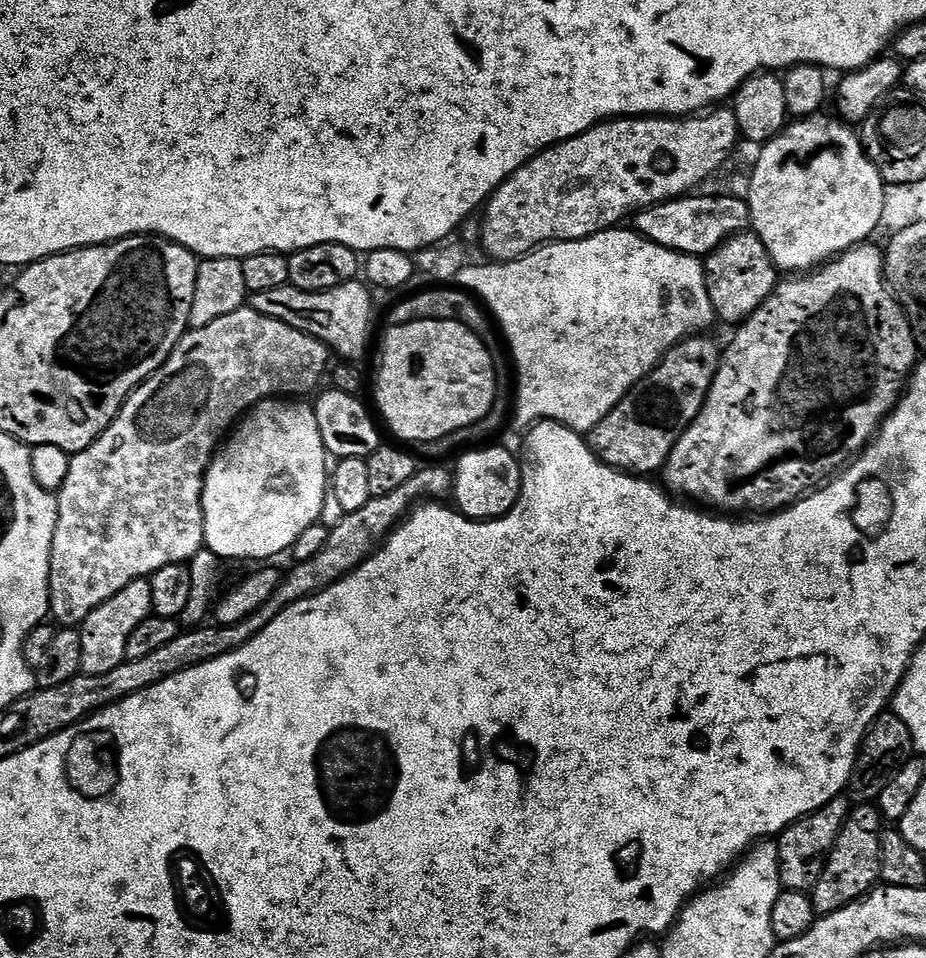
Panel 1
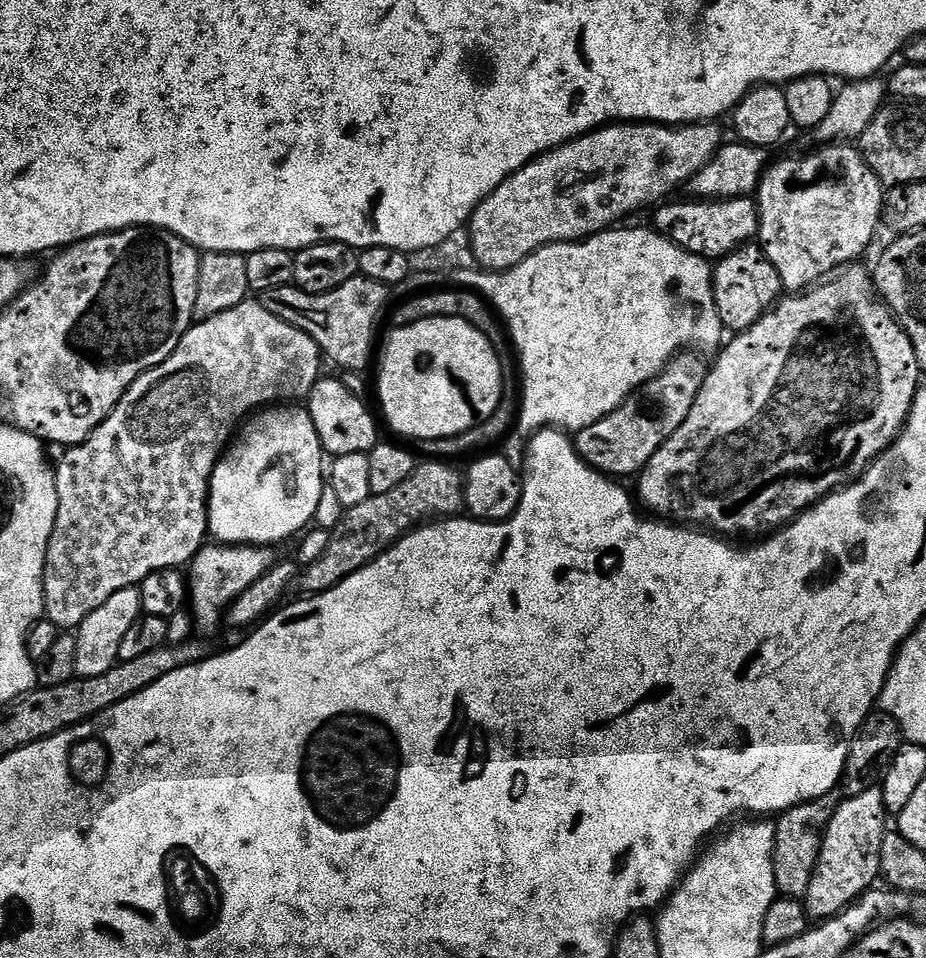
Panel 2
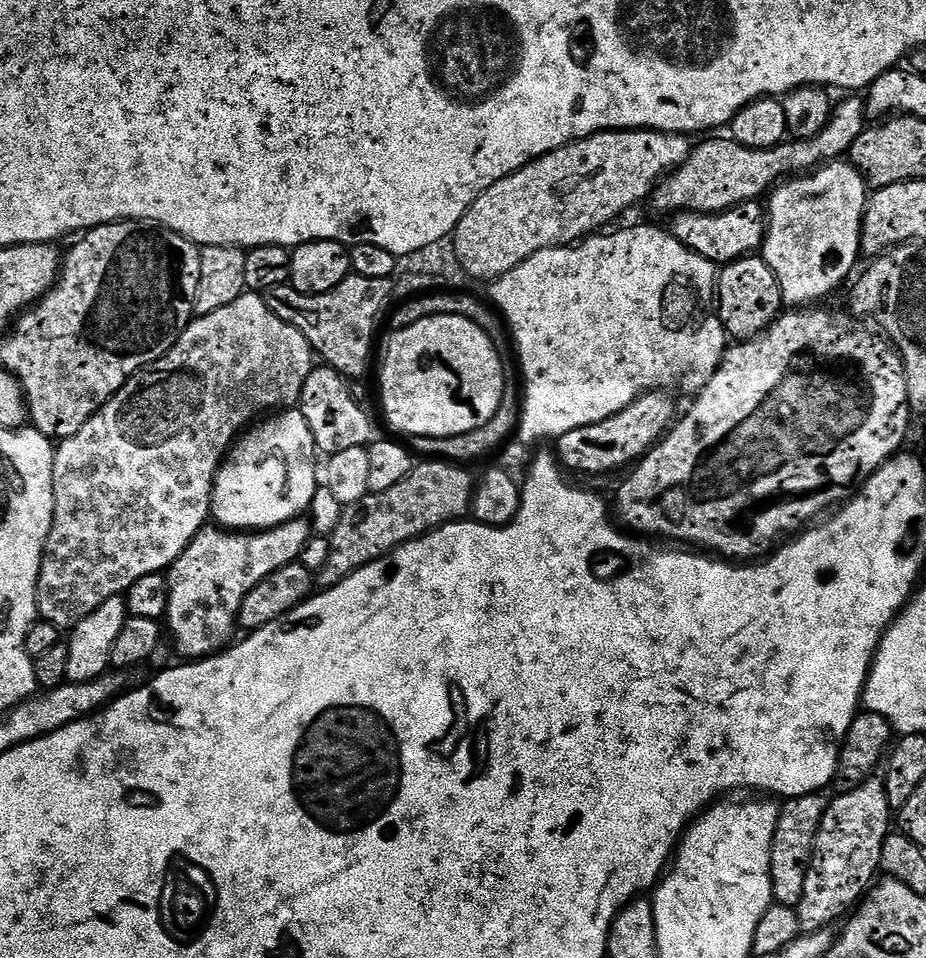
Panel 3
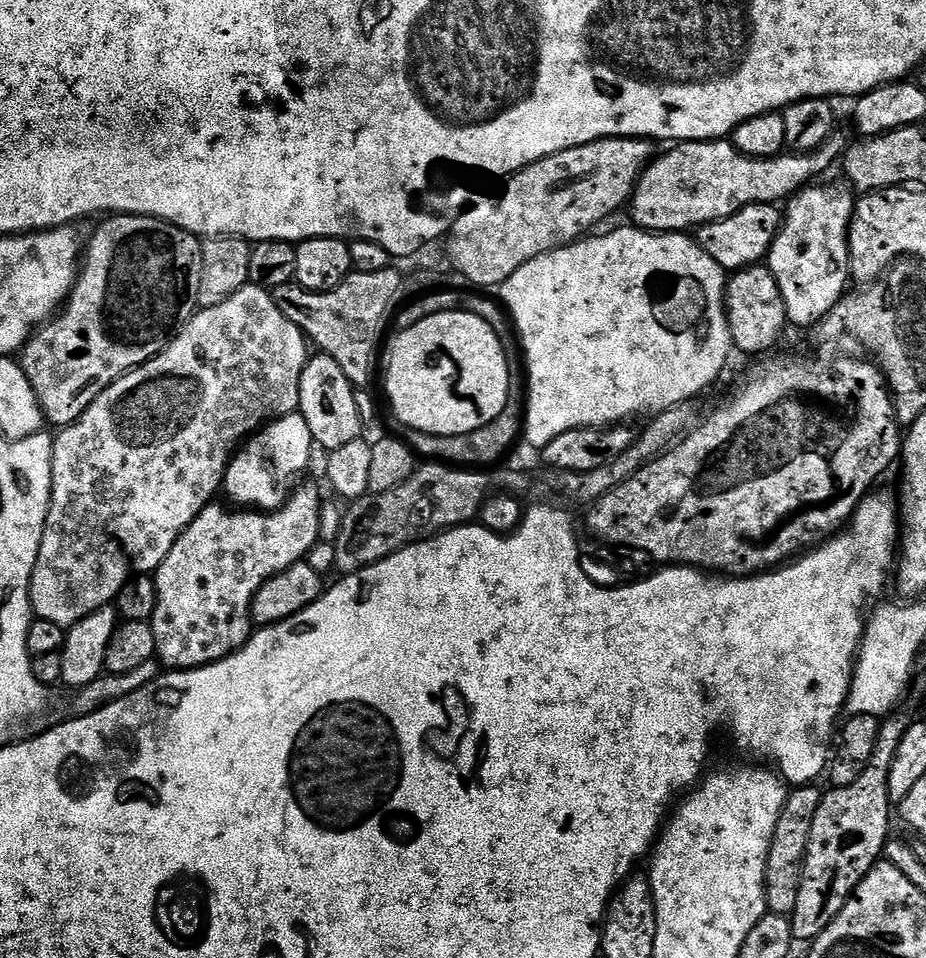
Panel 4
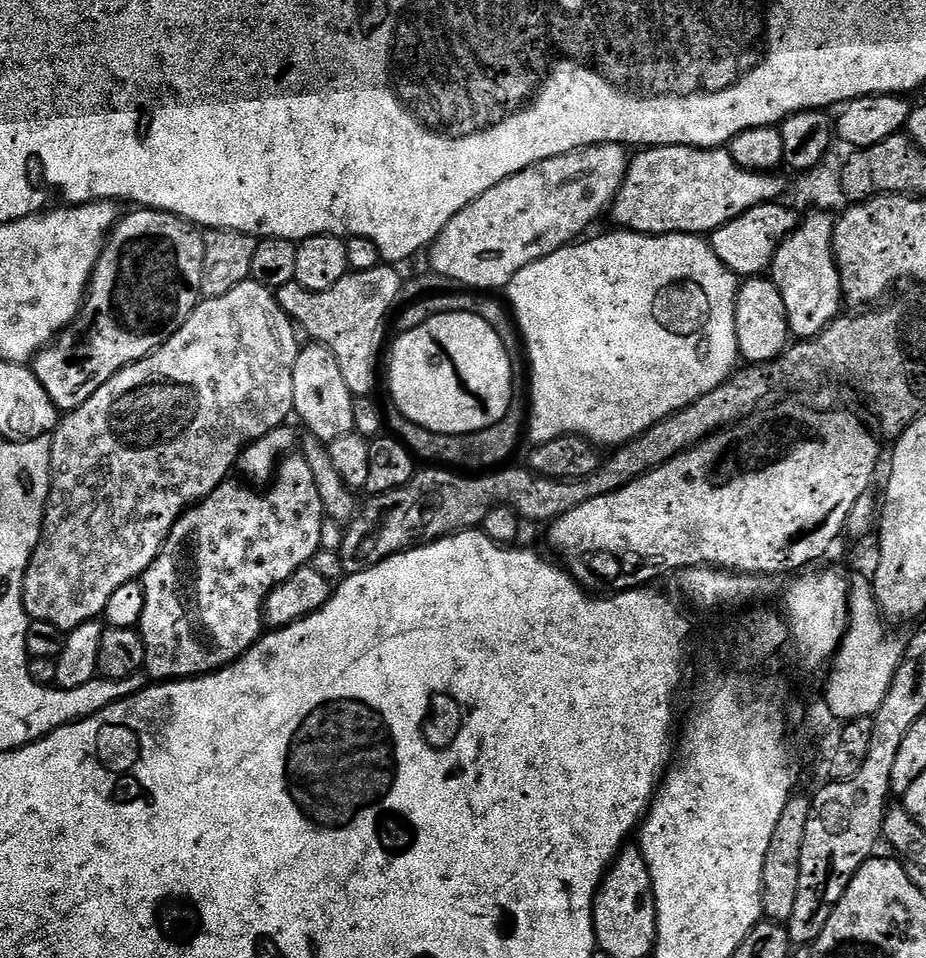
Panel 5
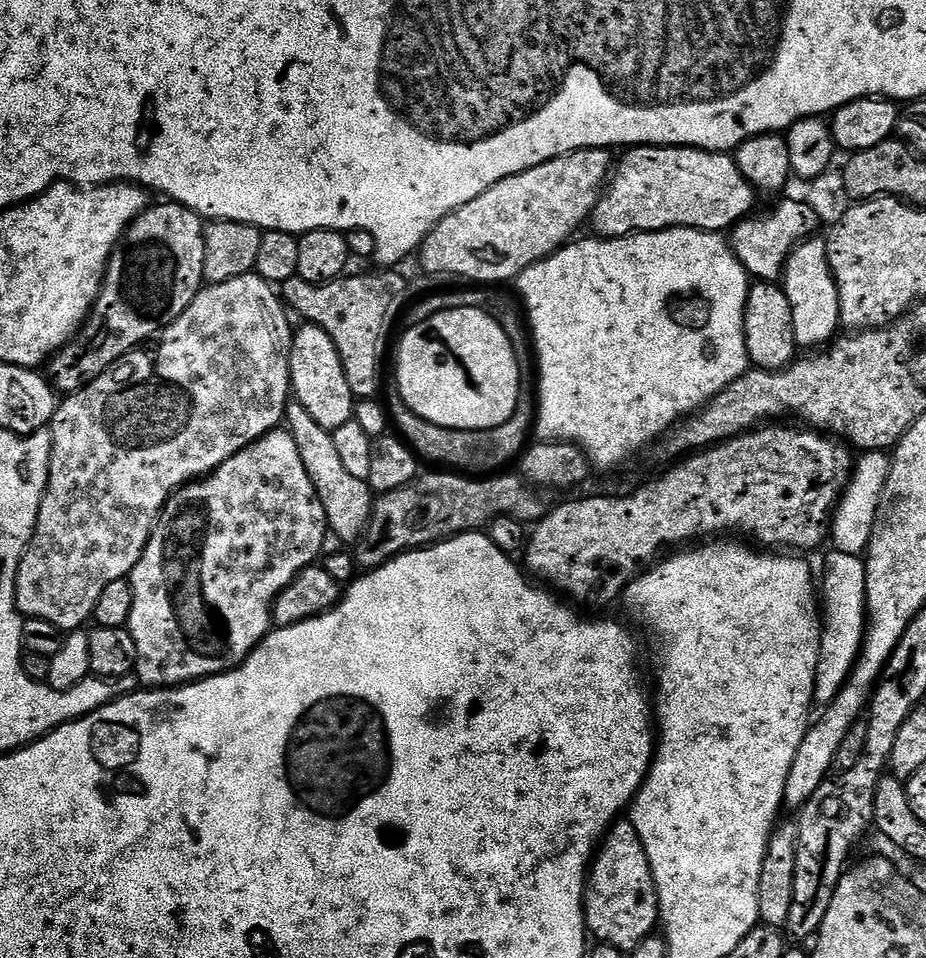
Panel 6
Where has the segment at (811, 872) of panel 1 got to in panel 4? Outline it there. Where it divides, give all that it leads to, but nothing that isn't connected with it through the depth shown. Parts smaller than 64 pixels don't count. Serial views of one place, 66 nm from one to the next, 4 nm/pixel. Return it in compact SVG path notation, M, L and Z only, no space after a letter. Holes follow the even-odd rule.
M815 783L793 787L782 806L782 814L778 814L778 826L774 826L774 838L770 842L764 879L767 911L773 916L791 917L794 906L798 903L804 855L806 846L810 842L810 826L814 826L814 814L818 814L818 806L824 797L824 792L816 787Z

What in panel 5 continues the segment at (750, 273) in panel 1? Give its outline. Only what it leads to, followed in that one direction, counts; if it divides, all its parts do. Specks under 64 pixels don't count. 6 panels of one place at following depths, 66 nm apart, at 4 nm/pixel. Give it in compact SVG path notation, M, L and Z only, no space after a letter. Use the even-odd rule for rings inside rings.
M767 275L745 279L737 287L734 322L741 361L748 364L771 364L790 347L786 302L782 302L778 286Z

